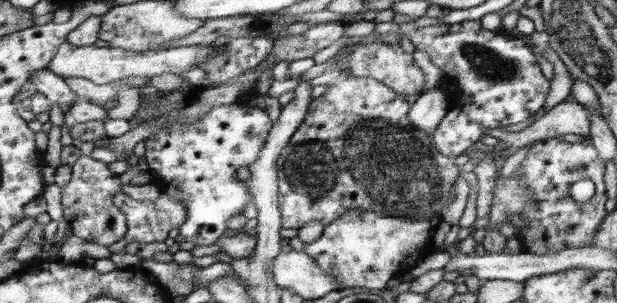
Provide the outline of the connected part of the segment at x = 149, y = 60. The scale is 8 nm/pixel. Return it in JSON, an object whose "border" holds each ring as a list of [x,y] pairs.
{"border":[[[69,41],[59,45],[58,54],[55,55],[53,61],[48,64],[47,68],[51,69],[55,74],[59,74],[64,78],[86,78],[101,86],[102,84],[111,84],[118,80],[129,78],[129,76],[159,76],[165,72],[173,74],[183,74],[189,72],[194,64],[200,65],[202,62],[215,51],[215,48],[206,45],[201,46],[177,46],[177,48],[169,48],[169,50],[147,50],[146,52],[132,52],[113,48],[97,48],[93,45],[83,47],[73,47],[69,45]]]}

